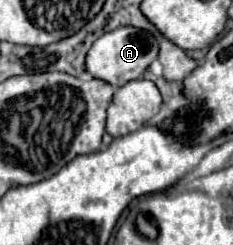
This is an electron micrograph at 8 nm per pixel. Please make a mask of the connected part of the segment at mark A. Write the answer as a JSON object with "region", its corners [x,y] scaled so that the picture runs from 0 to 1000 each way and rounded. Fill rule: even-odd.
{"region":[[[506,110],[489,127],[446,135],[429,159],[403,167],[395,200],[369,224],[369,282],[438,331],[464,331],[472,347],[532,347],[549,331],[592,322],[635,273],[644,257],[678,233],[678,167],[652,135],[618,127],[618,118],[584,118],[584,110]]]}

